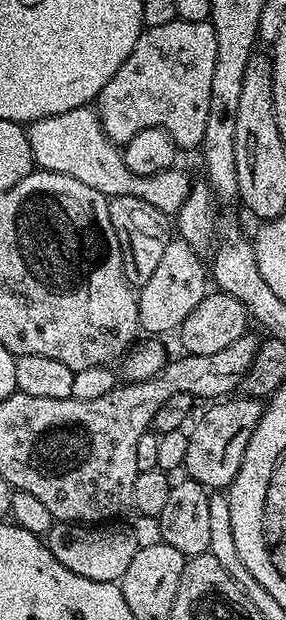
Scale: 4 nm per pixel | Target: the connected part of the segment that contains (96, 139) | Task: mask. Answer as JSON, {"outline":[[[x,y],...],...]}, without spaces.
{"outline":[[[85,107],[66,111],[62,115],[50,115],[27,126],[28,142],[32,160],[45,173],[70,175],[86,187],[94,187],[103,197],[134,196],[150,203],[169,215],[179,213],[180,208],[190,195],[194,184],[179,167],[171,167],[149,177],[135,174],[124,162],[123,152],[113,145],[104,133],[99,112]]]}

